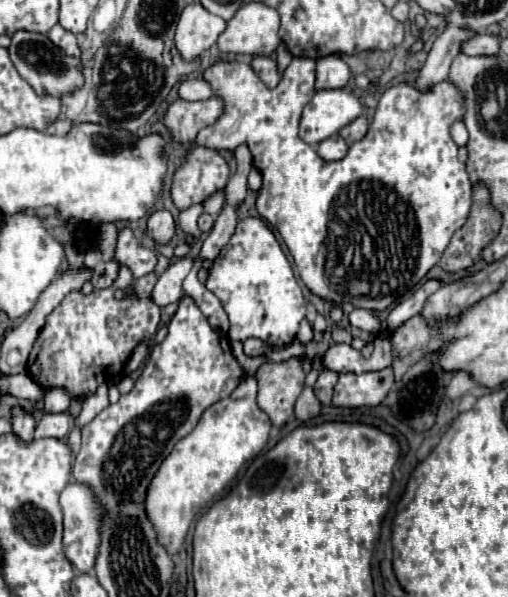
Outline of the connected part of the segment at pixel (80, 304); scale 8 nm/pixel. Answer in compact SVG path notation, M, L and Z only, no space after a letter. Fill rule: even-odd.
M123 265L119 269L119 277L113 281L111 287L93 291L91 295L83 295L81 291L71 291L61 301L61 305L53 309L53 313L47 317L45 327L37 335L37 341L29 355L29 367L27 367L29 375L45 389L63 387L73 397L81 397L81 399L95 393L95 389L99 385L113 381L113 377L117 379L123 373L123 367L125 367L129 355L141 343L141 339L149 339L151 335L155 335L155 331L159 327L161 313L159 313L159 307L151 301L151 289L155 283L157 283L155 273L143 275L141 279L133 279L129 267ZM117 289L131 289L131 293L127 293L125 299L115 299Z

